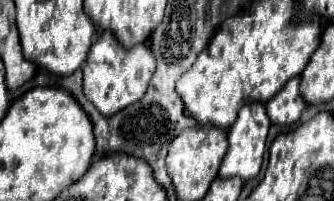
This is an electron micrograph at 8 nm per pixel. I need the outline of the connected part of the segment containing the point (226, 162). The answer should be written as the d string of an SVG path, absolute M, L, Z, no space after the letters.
M253 101L253 103L243 105L241 111L239 111L239 115L237 115L237 121L227 131L229 149L227 149L227 155L221 161L219 175L225 177L225 179L229 179L229 177L241 177L243 181L249 181L249 179L257 177L259 171L261 171L261 163L263 163L265 139L267 139L269 127L271 127L271 121L269 121L269 117L265 113L265 105L263 103Z

